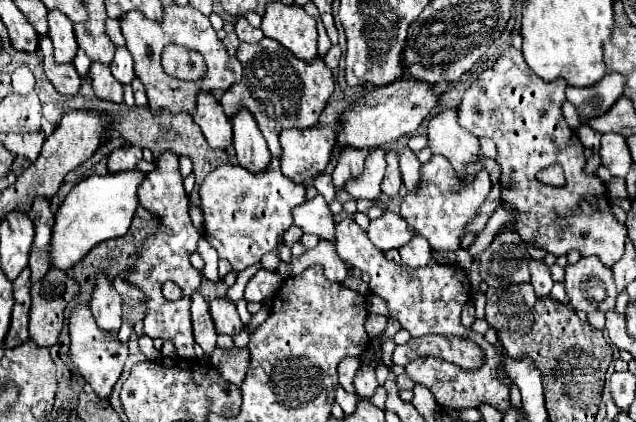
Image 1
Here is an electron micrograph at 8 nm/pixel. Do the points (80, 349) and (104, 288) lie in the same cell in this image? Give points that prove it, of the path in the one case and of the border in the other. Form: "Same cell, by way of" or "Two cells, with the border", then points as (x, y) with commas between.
Two cells, with the border (90, 303), (91, 314), (93, 314), (93, 318), (95, 318), (97, 326), (100, 326), (101, 330), (104, 330), (105, 332), (117, 333)

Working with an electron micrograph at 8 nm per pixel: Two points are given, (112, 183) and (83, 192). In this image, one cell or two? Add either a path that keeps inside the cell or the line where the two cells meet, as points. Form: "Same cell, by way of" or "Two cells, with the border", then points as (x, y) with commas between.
Same cell, by way of (97, 192)

